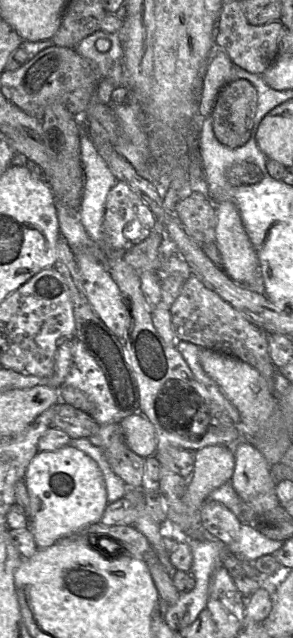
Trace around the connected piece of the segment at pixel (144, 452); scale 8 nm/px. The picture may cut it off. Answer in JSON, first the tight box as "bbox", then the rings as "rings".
{"bbox":[120,413,157,459],"rings":[[[140,413],[120,422],[124,443],[138,456],[146,459],[157,450],[157,436],[152,424]]]}

